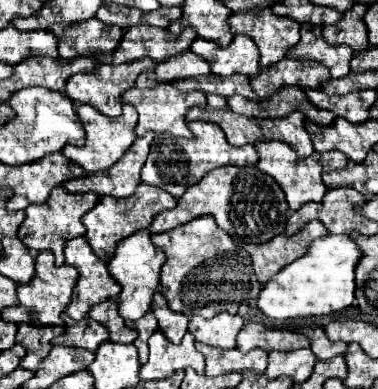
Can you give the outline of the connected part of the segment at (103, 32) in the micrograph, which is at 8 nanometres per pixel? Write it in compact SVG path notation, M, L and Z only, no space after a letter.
M97 18L79 24L55 24L49 28L59 40L59 56L71 60L73 56L95 58L99 54L111 54L121 42L123 28L113 24L103 24Z

